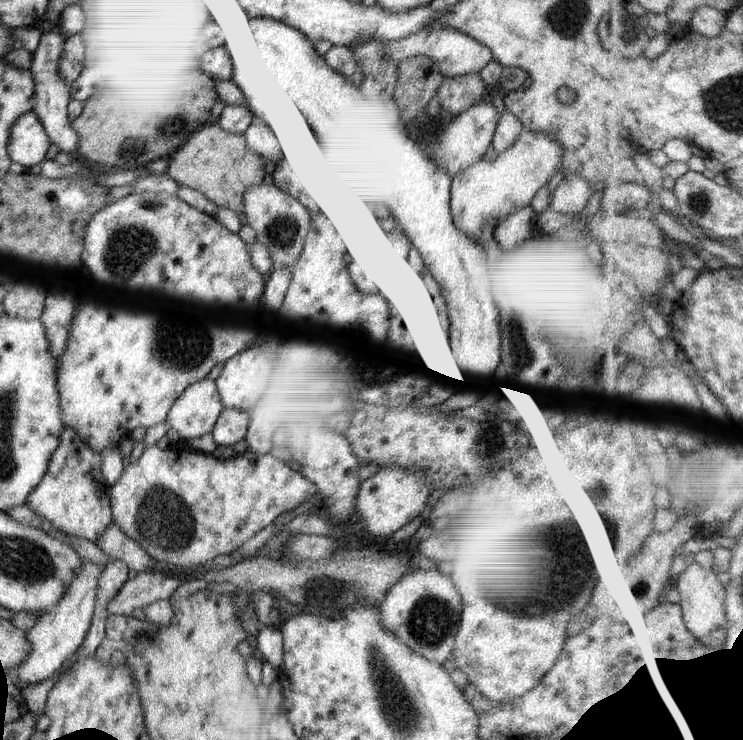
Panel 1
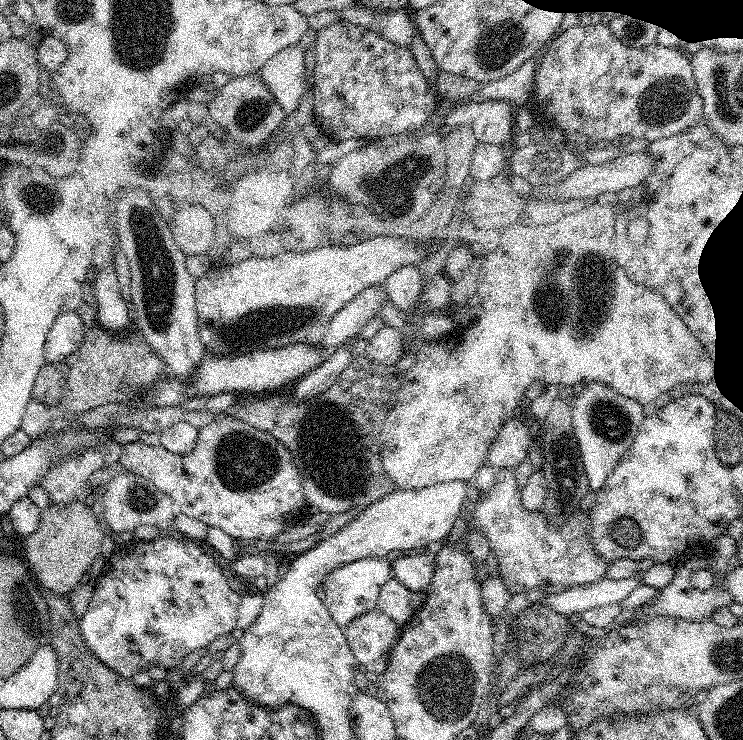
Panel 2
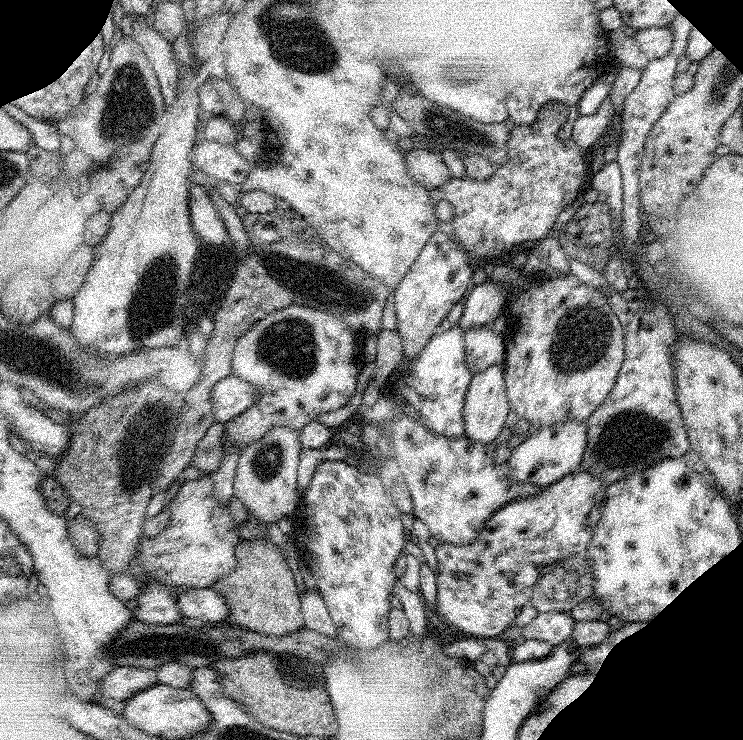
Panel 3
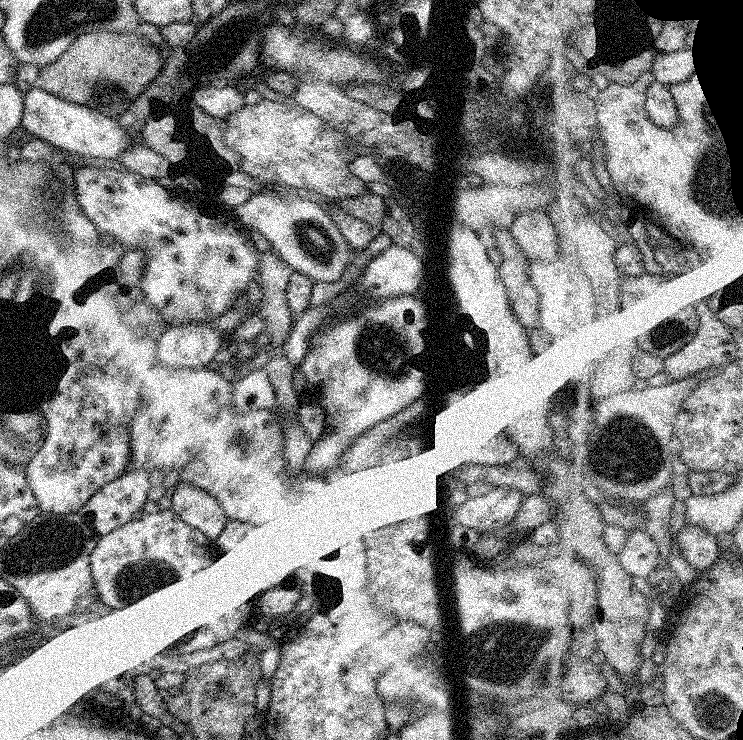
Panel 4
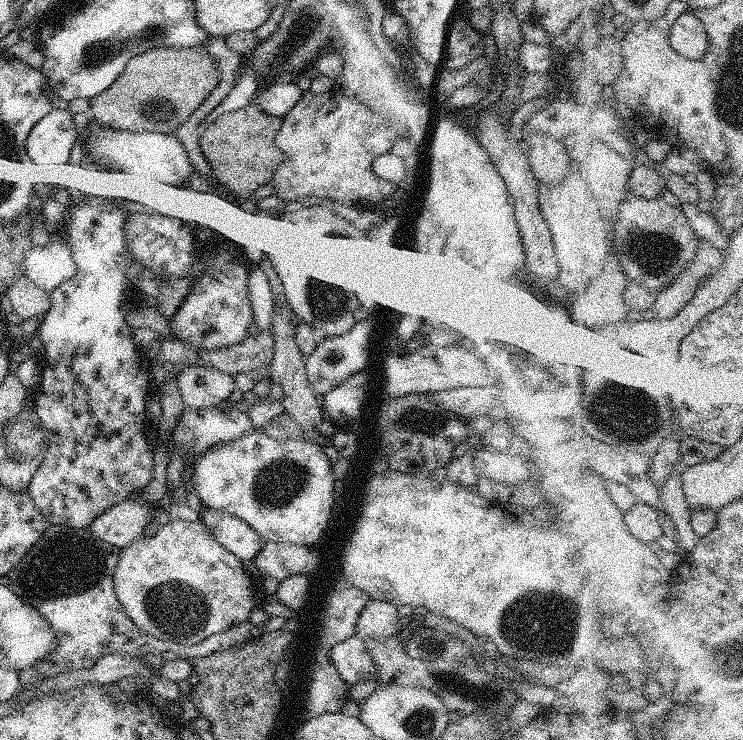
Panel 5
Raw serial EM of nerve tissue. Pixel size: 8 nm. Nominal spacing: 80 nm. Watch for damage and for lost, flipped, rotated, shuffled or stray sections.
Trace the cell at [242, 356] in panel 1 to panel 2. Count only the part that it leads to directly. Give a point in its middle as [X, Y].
[351, 590]

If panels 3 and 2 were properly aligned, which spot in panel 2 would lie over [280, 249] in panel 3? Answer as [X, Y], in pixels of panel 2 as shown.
[349, 395]

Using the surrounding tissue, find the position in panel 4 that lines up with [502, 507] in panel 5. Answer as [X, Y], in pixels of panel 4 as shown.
[469, 553]

